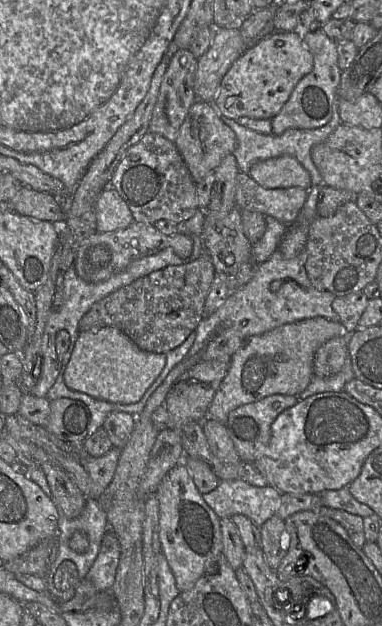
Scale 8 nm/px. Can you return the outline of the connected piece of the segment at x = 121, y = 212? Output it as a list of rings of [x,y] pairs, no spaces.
[[[112,187],[104,188],[99,194],[95,204],[95,215],[99,232],[123,229],[134,222],[128,205]]]

